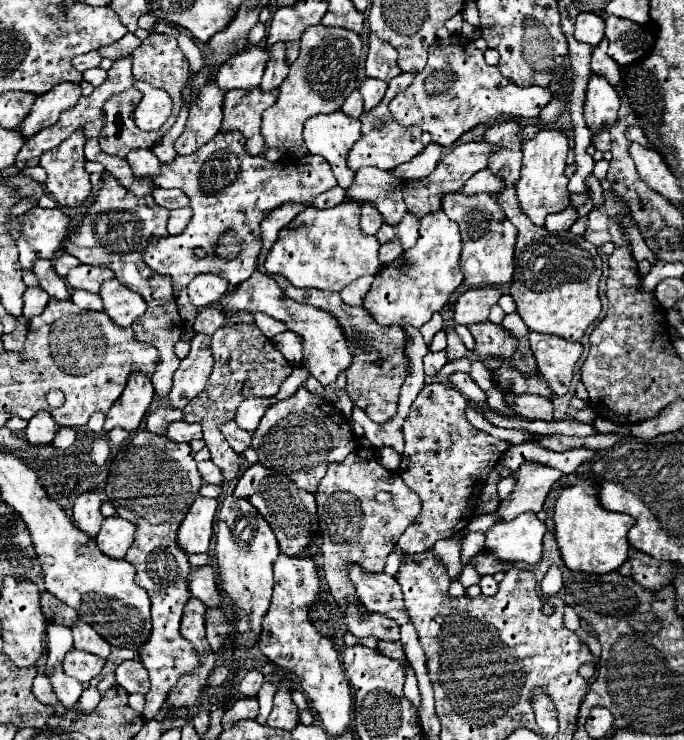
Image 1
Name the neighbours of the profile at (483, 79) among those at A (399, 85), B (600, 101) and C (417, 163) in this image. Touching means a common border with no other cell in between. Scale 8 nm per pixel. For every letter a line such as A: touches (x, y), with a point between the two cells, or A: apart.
A: touches (404, 89)
B: apart
C: touches (438, 143)

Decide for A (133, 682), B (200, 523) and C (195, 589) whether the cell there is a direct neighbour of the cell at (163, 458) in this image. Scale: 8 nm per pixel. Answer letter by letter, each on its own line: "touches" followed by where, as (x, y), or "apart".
A: touches (147, 675)
B: touches (179, 526)
C: touches (187, 582)

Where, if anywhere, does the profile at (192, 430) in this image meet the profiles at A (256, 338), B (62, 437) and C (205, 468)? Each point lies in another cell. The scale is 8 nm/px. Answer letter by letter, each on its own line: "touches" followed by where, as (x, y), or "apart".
A: touches (197, 423)
B: apart
C: apart

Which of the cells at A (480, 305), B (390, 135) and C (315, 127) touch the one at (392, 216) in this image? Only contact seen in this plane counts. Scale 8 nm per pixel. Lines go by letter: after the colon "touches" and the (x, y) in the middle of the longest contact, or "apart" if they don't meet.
A: apart
B: touches (373, 167)
C: touches (352, 181)

